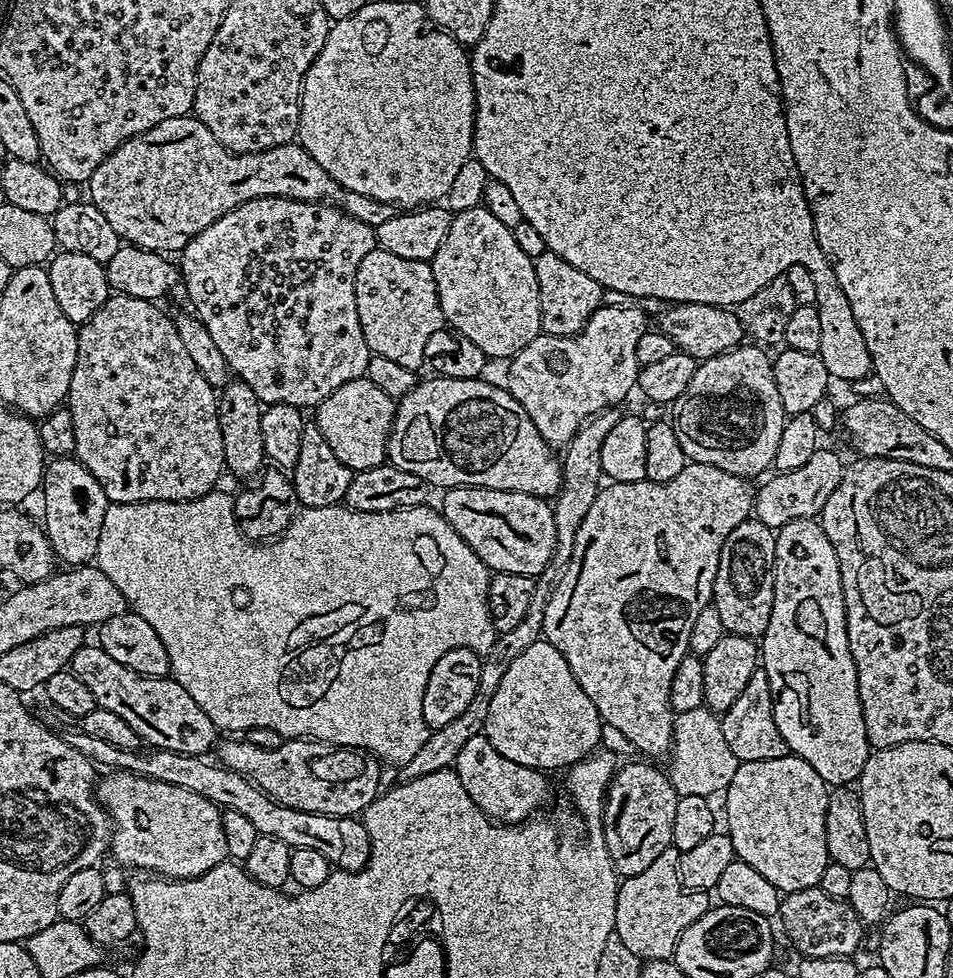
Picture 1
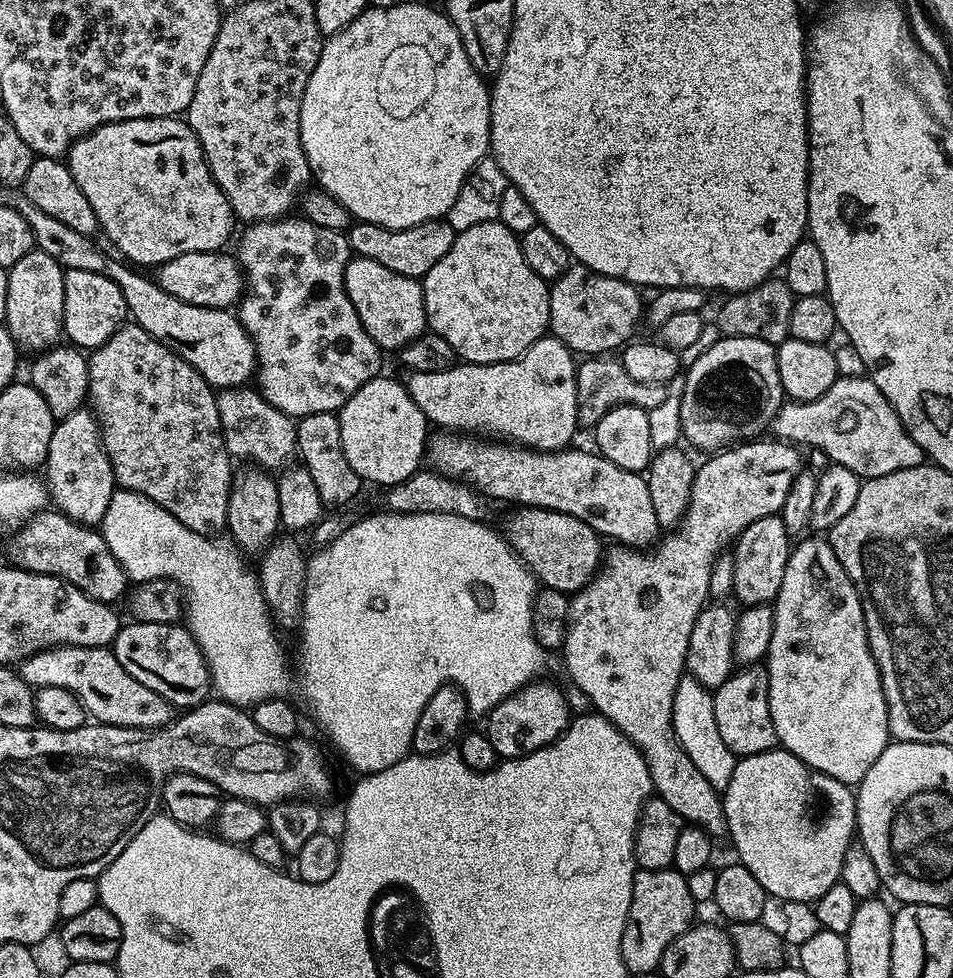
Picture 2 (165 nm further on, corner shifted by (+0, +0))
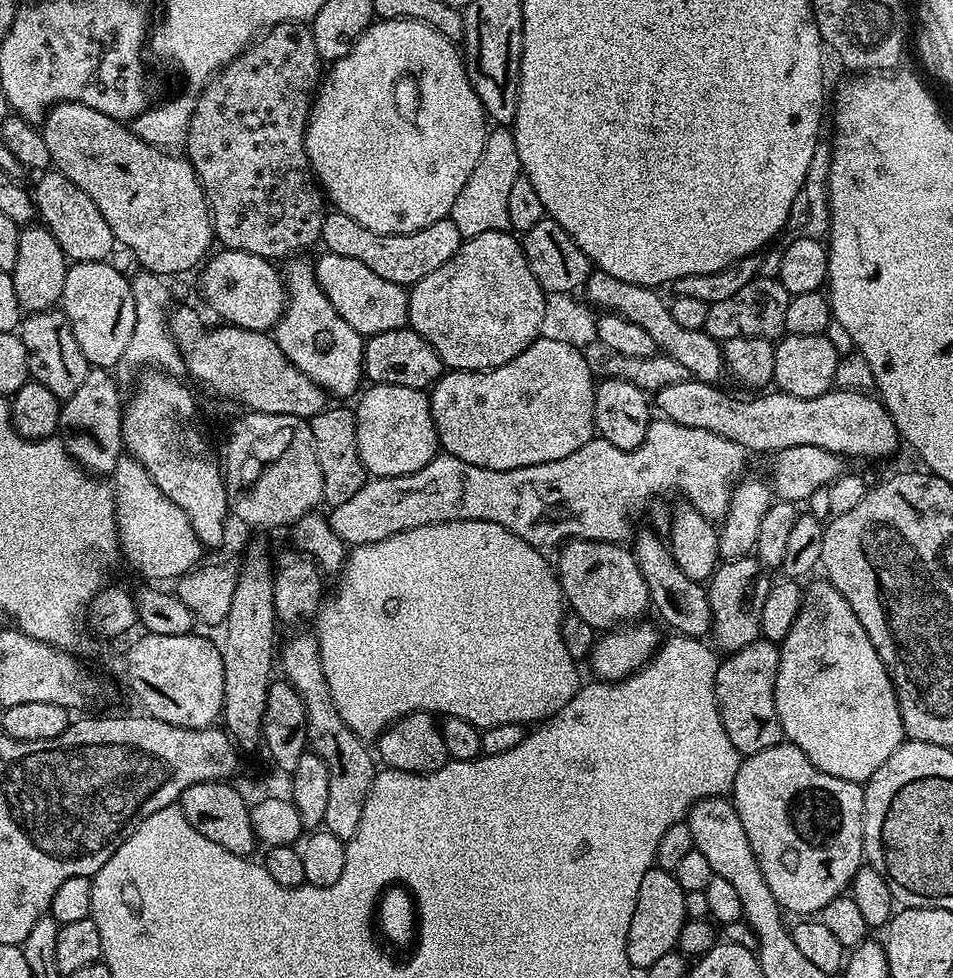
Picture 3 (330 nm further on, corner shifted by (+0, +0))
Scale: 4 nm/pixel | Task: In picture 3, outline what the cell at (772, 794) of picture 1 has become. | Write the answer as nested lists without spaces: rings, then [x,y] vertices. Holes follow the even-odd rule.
[[[781,742],[741,759],[730,799],[738,810],[738,818],[742,818],[742,830],[746,830],[746,838],[750,838],[762,878],[766,878],[770,894],[774,894],[785,913],[801,912],[801,917],[811,917],[818,914],[826,902],[849,891],[854,874],[866,860],[864,789],[861,785],[818,770],[798,746]]]

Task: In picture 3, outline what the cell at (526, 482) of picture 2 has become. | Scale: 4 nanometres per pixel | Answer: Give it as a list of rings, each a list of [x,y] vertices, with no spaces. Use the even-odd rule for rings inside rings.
[[[644,532],[635,537],[634,555],[642,570],[642,578],[646,578],[648,599],[651,607],[672,627],[673,633],[681,636],[704,638],[712,631],[712,611],[708,601],[708,589],[701,581],[686,578],[672,557],[672,549],[663,539],[660,540],[652,532]]]

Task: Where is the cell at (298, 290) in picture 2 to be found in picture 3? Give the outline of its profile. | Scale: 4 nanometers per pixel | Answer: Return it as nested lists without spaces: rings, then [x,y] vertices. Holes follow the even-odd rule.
[[[292,258],[283,265],[288,304],[284,308],[283,318],[276,323],[274,339],[282,354],[286,354],[286,358],[290,358],[290,362],[294,362],[294,366],[298,366],[306,378],[324,389],[329,397],[348,396],[361,387],[365,337],[354,330],[354,326],[350,326],[350,322],[346,322],[346,318],[342,318],[334,306],[330,306],[330,298],[326,298],[318,286],[313,261],[304,259],[308,258]]]

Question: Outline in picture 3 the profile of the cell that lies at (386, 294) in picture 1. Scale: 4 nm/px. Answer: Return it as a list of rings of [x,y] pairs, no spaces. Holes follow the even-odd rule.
[[[325,251],[324,256],[315,257],[314,267],[318,286],[330,298],[330,306],[354,326],[360,335],[367,338],[377,336],[386,330],[398,330],[408,324],[408,294],[409,289],[402,284],[386,282],[374,270],[369,270],[355,258],[345,258],[342,254]]]

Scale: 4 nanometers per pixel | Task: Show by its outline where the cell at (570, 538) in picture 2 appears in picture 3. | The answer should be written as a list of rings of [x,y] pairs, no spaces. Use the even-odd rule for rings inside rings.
[[[570,540],[559,549],[560,561],[554,564],[567,607],[597,630],[639,621],[650,608],[646,578],[642,578],[633,549],[624,547],[628,546],[601,540]]]

